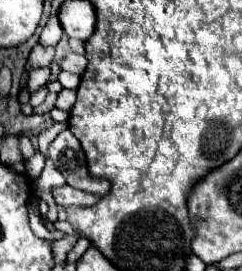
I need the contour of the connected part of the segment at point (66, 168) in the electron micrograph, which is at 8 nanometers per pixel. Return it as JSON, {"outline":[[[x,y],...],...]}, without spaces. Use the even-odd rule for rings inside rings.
{"outline":[[[65,129],[57,135],[57,139],[49,145],[45,159],[49,159],[55,165],[55,169],[63,173],[63,177],[67,179],[67,185],[71,185],[71,187],[83,189],[83,191],[99,195],[99,197],[107,195],[111,191],[111,185],[105,179],[89,177],[85,153],[83,153],[77,137],[69,129]]]}

